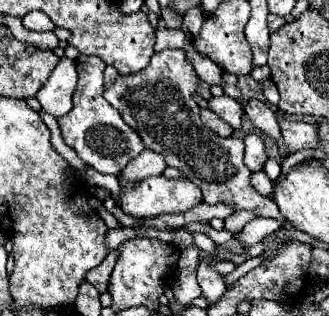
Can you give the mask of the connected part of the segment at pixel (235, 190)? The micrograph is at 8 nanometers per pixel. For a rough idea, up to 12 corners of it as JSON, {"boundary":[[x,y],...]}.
{"boundary":[[182,49],[104,97],[202,189],[206,203],[286,221],[252,189],[242,139],[192,109],[198,75]]}

